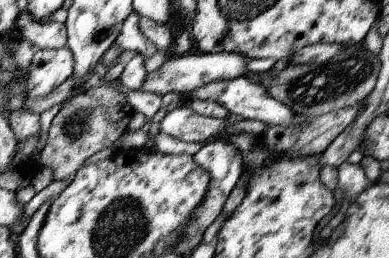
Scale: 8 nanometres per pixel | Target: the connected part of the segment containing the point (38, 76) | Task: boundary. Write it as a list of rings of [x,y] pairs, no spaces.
[[[69,47],[35,50],[25,80],[28,98],[41,98],[61,86],[74,73],[75,59]]]

